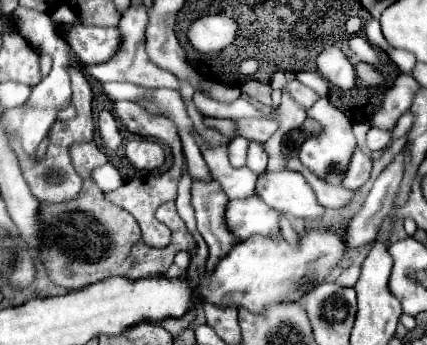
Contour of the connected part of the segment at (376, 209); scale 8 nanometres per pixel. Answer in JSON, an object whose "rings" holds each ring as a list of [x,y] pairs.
{"rings":[[[403,148],[375,180],[363,208],[349,222],[347,228],[349,248],[359,248],[377,238],[377,226],[381,226],[381,218],[385,218],[385,214],[393,210],[393,194],[397,194],[397,186],[401,184],[405,158],[407,158],[407,148]]]}

